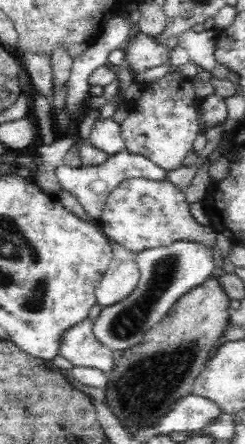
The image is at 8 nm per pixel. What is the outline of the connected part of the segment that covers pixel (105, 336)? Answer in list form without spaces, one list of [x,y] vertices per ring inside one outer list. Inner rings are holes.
[[[177,240],[167,247],[143,250],[136,254],[136,260],[140,269],[140,280],[135,289],[115,305],[103,307],[93,320],[95,338],[111,352],[125,351],[141,343],[144,333],[159,323],[185,292],[205,283],[215,269],[211,250],[191,240]]]

